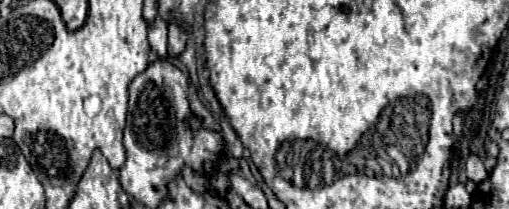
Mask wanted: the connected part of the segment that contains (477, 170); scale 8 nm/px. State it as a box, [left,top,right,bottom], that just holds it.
[466,155,488,183]

